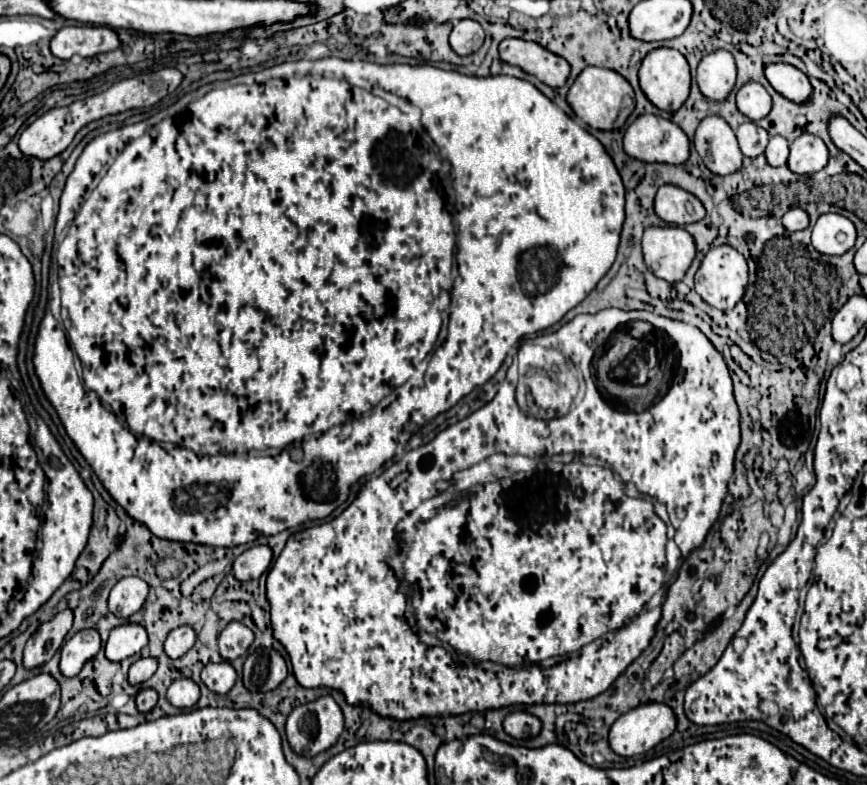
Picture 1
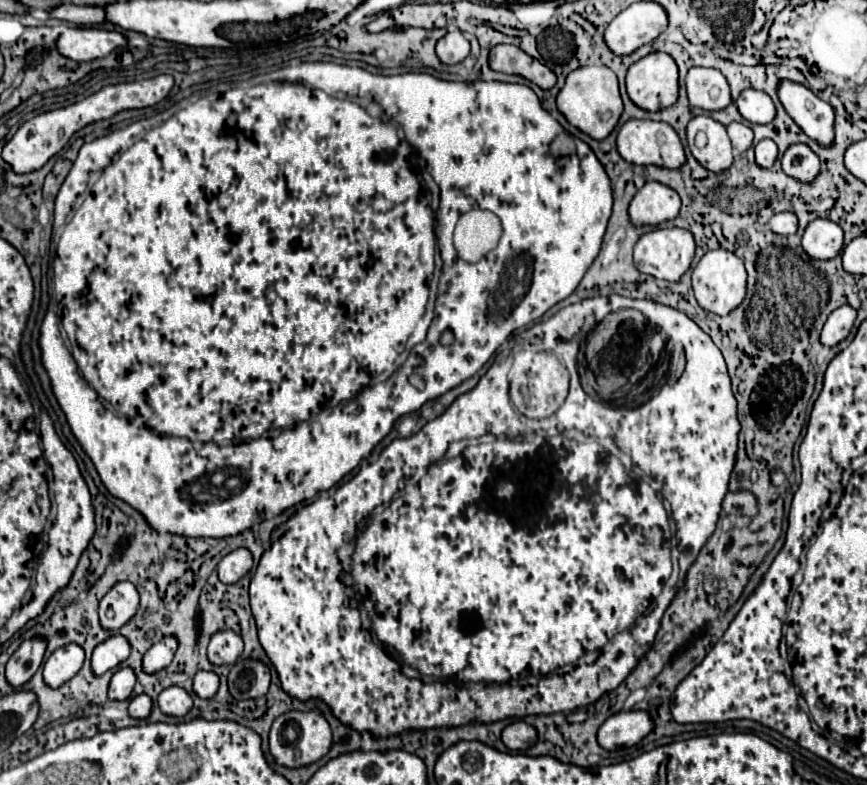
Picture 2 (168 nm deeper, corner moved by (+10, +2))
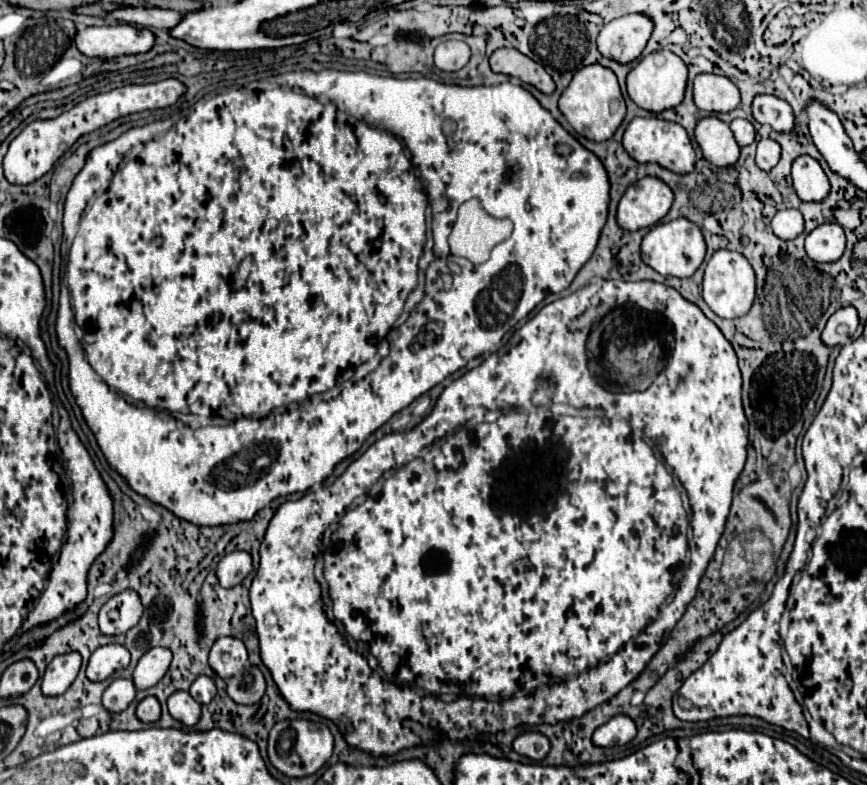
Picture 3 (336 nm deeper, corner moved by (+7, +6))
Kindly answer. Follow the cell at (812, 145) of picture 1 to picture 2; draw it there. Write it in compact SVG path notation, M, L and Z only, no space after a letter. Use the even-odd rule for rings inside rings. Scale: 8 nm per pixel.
M792 144L782 156L782 170L802 182L810 182L820 172L820 160L808 144Z

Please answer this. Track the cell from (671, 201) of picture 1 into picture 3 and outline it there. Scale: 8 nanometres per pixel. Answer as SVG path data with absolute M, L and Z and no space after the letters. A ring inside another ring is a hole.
M645 176L637 184L631 184L619 200L617 224L623 230L639 230L655 226L671 208L673 192L657 178Z

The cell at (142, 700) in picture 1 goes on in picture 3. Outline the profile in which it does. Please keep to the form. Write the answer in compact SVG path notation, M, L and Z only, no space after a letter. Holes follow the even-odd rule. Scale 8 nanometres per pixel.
M147 696L145 700L139 702L137 706L137 718L141 722L157 722L161 718L161 706L159 706L159 700L153 698L153 696Z

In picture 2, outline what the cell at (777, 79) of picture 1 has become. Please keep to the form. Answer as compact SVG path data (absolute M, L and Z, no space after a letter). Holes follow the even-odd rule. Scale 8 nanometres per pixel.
M792 80L778 82L778 98L784 110L804 130L806 136L820 142L822 146L832 142L834 110L828 102L820 100L810 88Z

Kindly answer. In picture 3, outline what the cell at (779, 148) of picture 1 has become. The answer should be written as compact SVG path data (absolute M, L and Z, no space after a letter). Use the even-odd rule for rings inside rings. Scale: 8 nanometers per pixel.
M761 138L757 142L757 166L761 170L769 172L779 162L779 154L781 154L781 146L775 140Z

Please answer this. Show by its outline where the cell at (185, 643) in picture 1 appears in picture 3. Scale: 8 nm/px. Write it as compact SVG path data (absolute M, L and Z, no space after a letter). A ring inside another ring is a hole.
M151 648L137 664L133 672L133 684L137 690L147 690L155 686L171 664L171 652L167 648Z

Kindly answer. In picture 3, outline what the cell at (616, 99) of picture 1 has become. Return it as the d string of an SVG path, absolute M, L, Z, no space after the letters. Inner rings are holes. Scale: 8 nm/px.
M599 64L585 66L573 76L571 84L561 94L559 110L567 118L567 122L573 126L573 130L585 136L587 140L595 140L595 142L609 140L625 116L625 100L619 90L617 76L609 68L603 68Z

